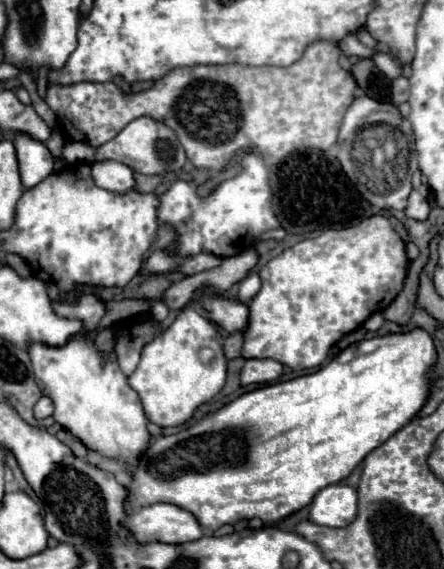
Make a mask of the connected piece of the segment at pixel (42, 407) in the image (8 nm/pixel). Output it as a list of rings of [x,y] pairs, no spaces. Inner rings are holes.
[[[43,396],[43,398],[35,404],[33,412],[35,412],[35,418],[37,418],[37,420],[43,420],[43,418],[51,416],[51,414],[53,414],[53,402],[51,402],[51,398]]]

